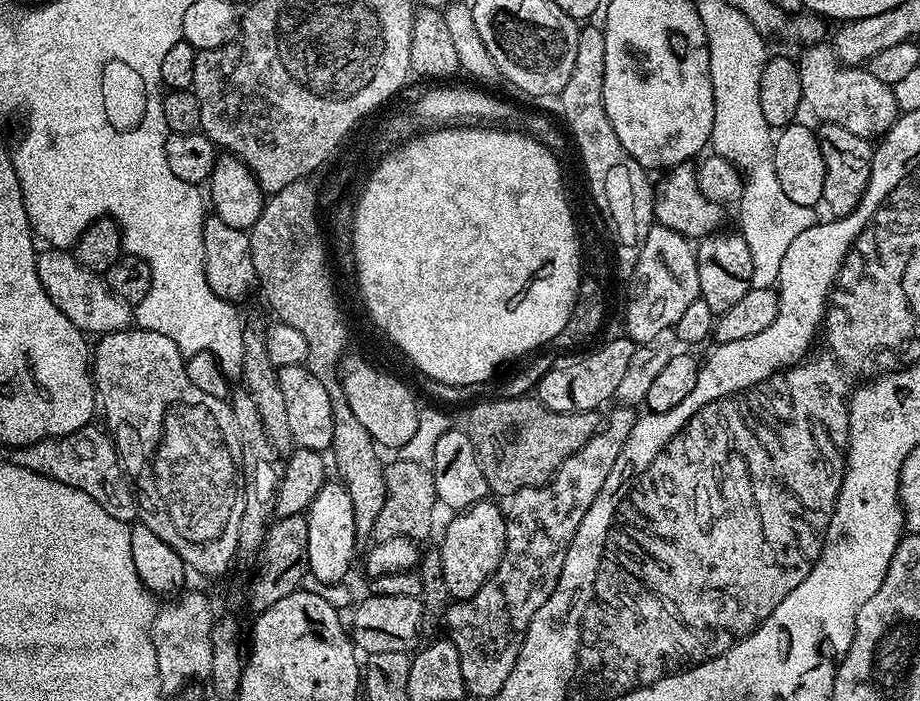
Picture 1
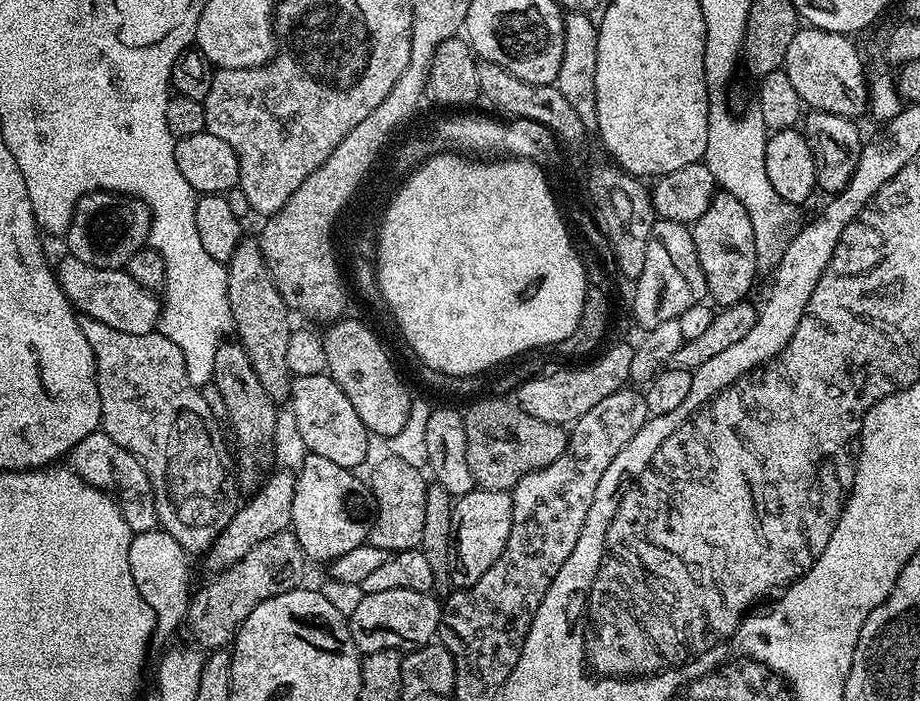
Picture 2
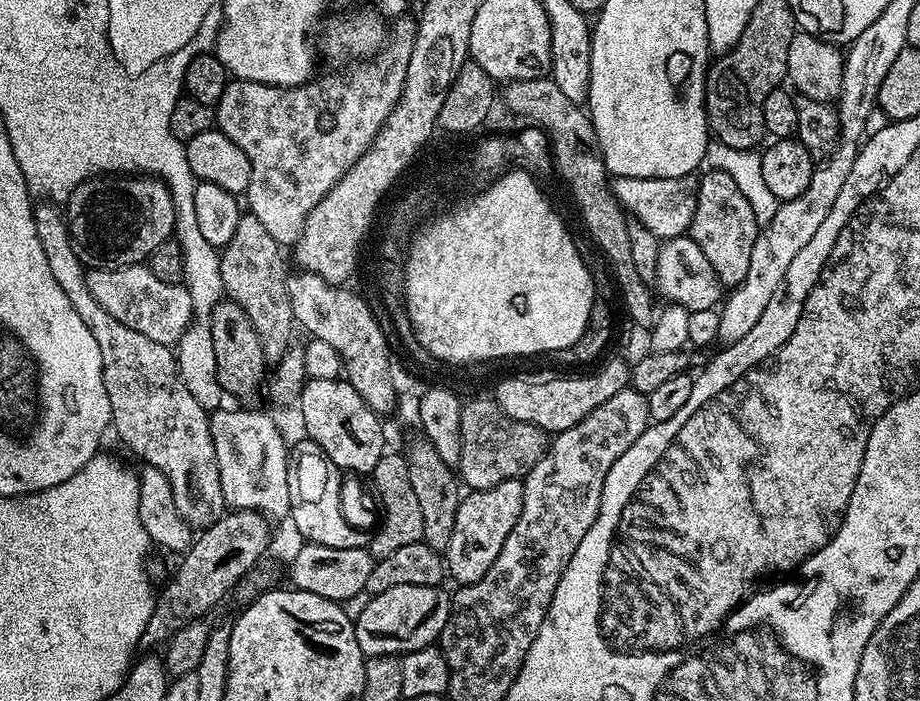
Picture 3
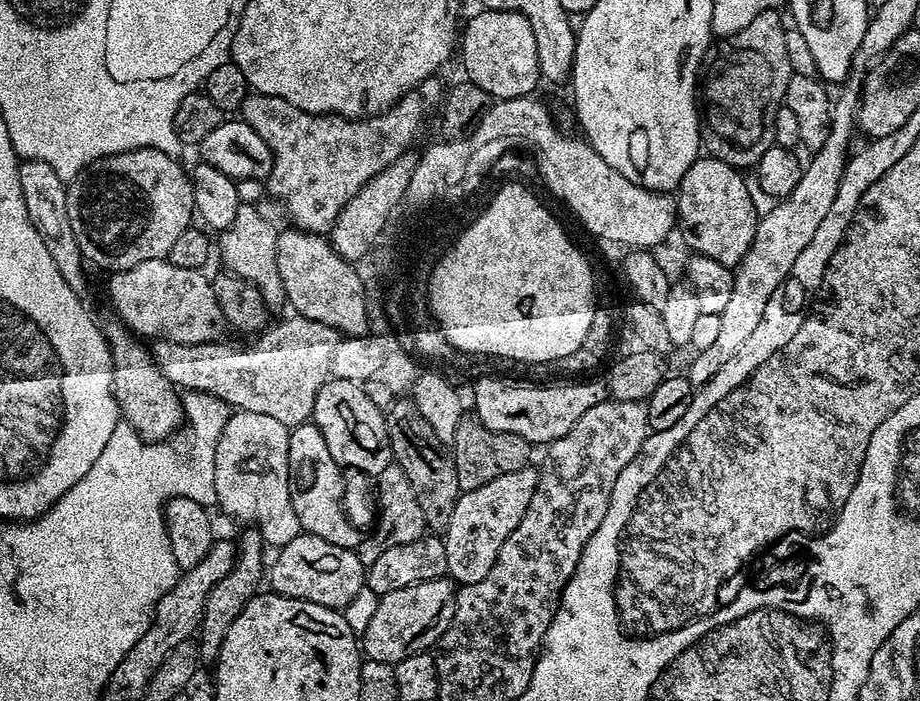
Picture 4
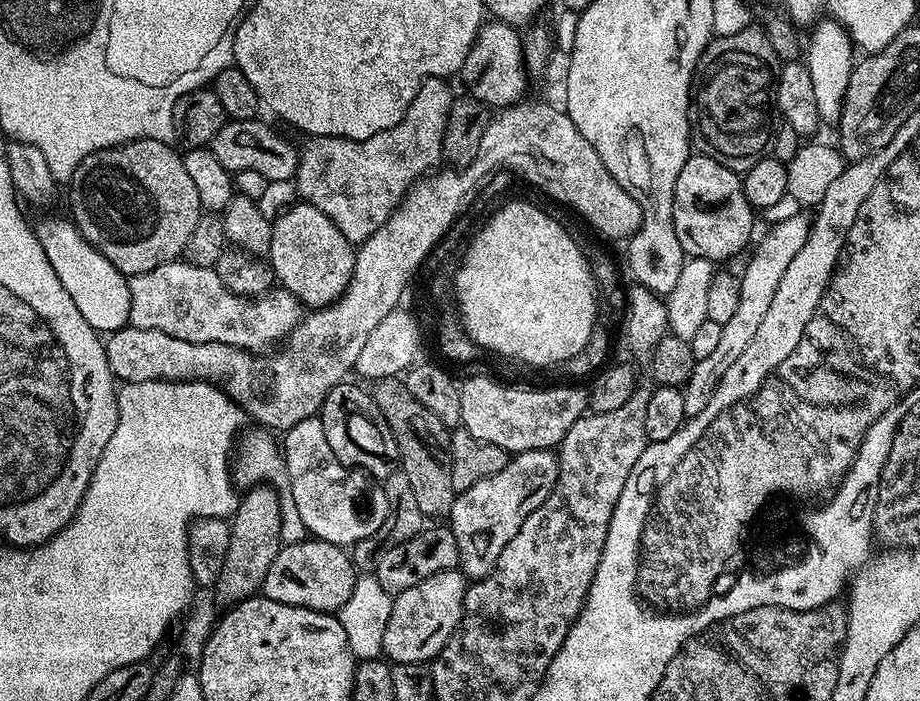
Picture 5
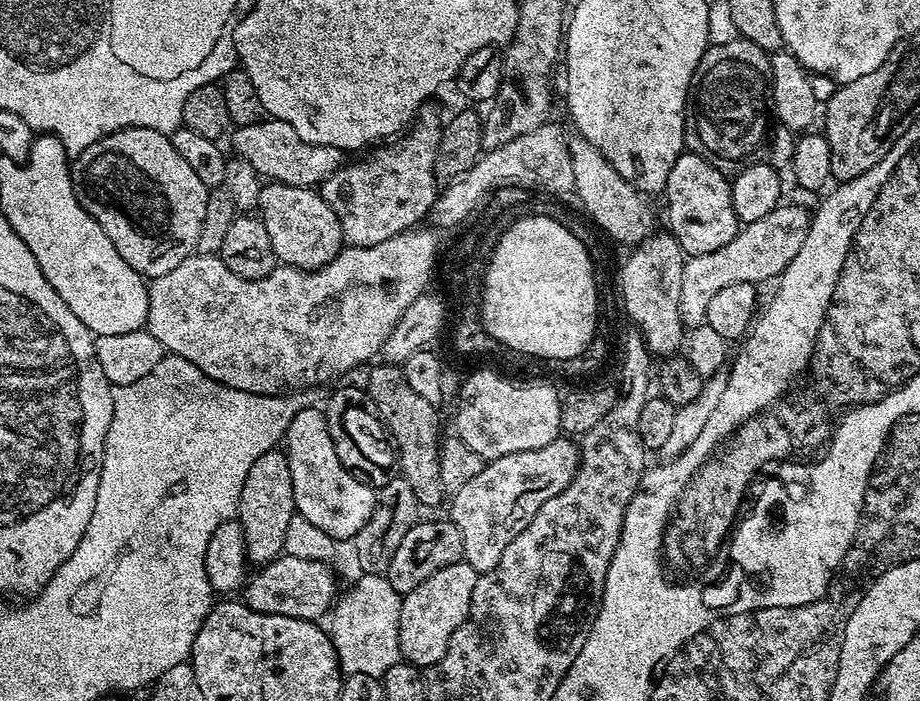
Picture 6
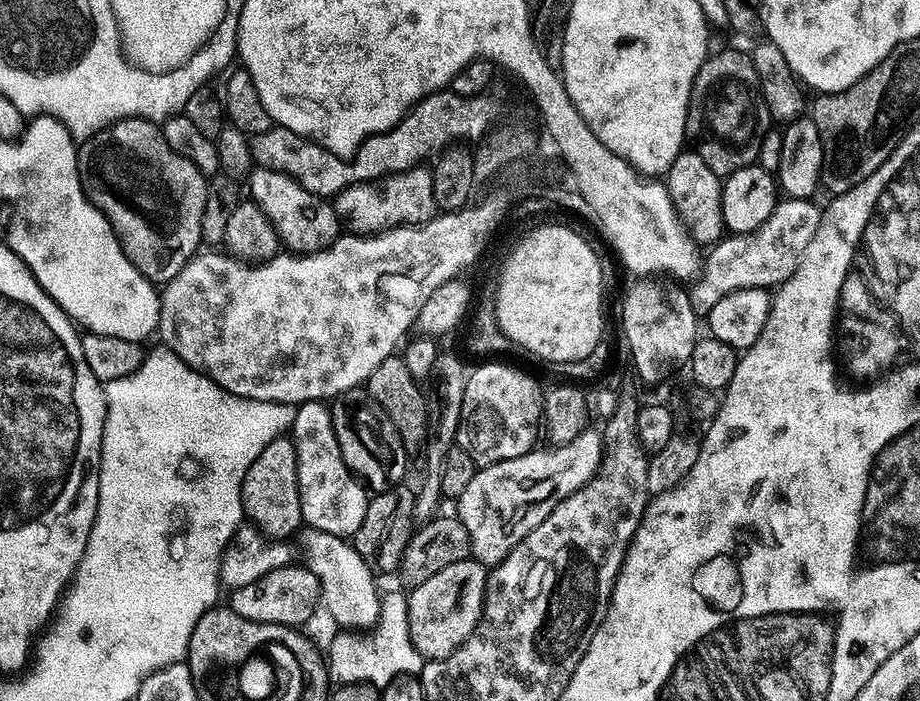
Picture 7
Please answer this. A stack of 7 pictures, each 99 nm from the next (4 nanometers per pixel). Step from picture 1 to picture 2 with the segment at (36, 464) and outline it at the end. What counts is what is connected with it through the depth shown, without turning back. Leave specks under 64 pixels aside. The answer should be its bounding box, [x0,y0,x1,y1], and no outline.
[66,430,157,534]

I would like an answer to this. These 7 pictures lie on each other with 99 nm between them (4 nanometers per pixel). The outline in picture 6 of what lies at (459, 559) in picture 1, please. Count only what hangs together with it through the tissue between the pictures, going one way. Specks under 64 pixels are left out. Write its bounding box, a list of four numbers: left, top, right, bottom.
[450,438,580,574]

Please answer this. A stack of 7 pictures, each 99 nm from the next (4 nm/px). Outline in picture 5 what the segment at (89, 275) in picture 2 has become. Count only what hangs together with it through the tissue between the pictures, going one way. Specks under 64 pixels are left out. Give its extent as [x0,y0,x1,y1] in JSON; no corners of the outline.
[128,259,302,354]

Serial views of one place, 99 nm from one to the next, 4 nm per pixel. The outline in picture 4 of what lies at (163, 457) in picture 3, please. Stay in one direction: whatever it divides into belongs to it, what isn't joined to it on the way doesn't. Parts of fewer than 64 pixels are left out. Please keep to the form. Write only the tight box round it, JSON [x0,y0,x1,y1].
[20,160,184,442]

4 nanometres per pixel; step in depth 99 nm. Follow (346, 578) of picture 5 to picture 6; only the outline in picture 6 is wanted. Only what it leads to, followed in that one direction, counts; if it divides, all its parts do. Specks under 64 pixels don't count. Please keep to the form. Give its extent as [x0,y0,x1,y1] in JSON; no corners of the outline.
[242,554,337,621]

